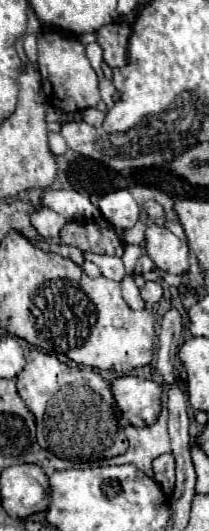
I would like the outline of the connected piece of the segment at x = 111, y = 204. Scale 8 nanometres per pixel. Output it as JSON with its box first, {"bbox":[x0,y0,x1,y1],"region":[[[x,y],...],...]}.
{"bbox":[99,189,139,231],"region":[[[119,189],[103,195],[99,199],[99,209],[103,217],[119,231],[129,229],[139,221],[139,205],[127,189]]]}

